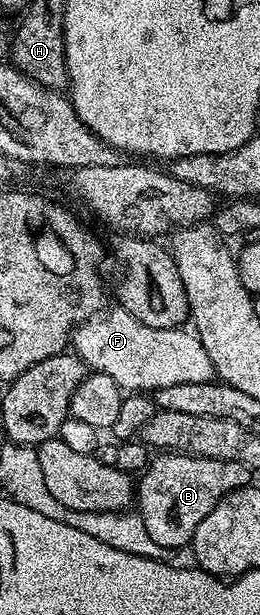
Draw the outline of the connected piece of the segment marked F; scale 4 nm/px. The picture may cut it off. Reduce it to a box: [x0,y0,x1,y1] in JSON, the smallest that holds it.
[71,309,216,392]

